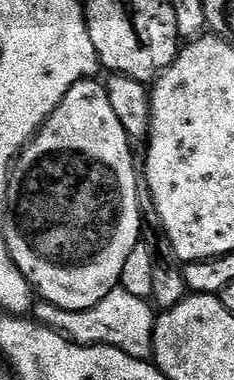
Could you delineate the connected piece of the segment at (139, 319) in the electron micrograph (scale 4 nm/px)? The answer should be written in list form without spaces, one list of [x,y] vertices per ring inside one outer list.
[[[117,287],[97,306],[89,306],[89,310],[65,310],[46,302],[36,303],[33,316],[40,324],[52,328],[55,332],[61,332],[68,340],[77,344],[102,344],[104,348],[116,348],[129,358],[138,360],[151,360],[153,356],[153,334],[157,312],[148,301],[136,298],[129,294],[129,290]]]

